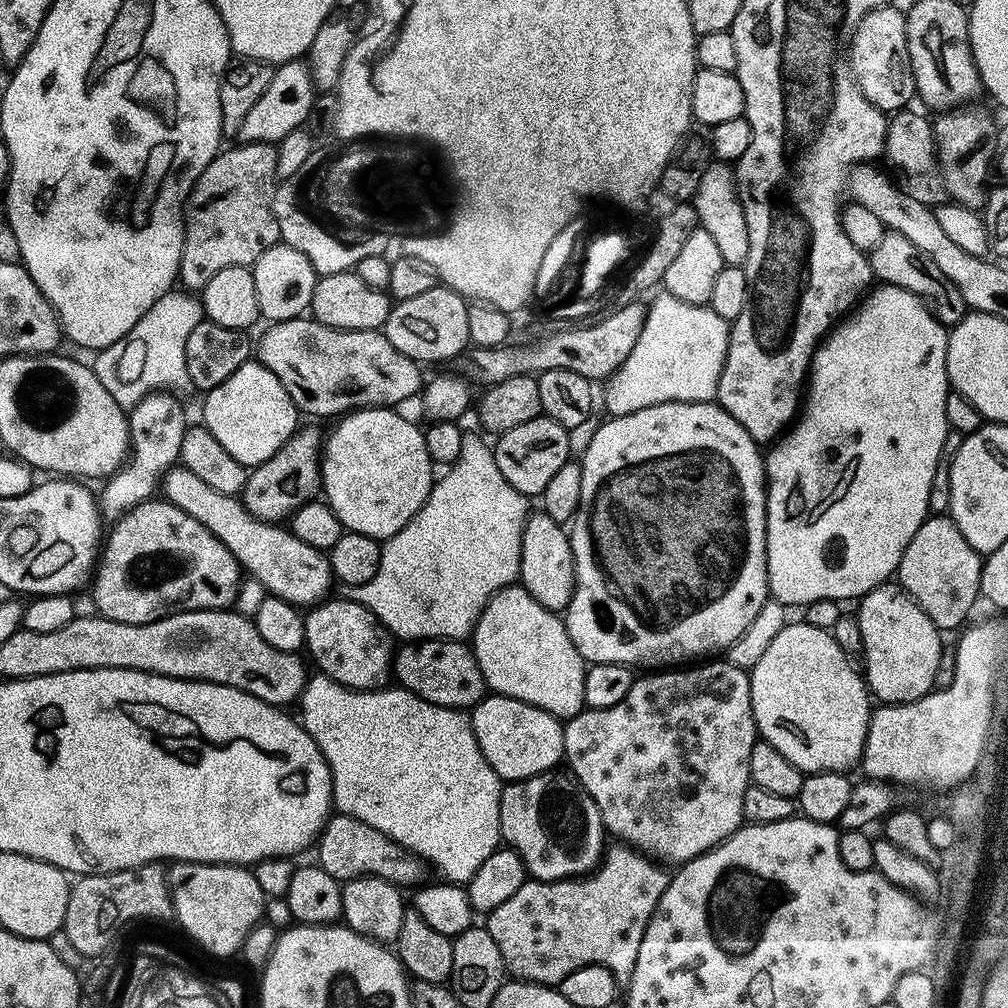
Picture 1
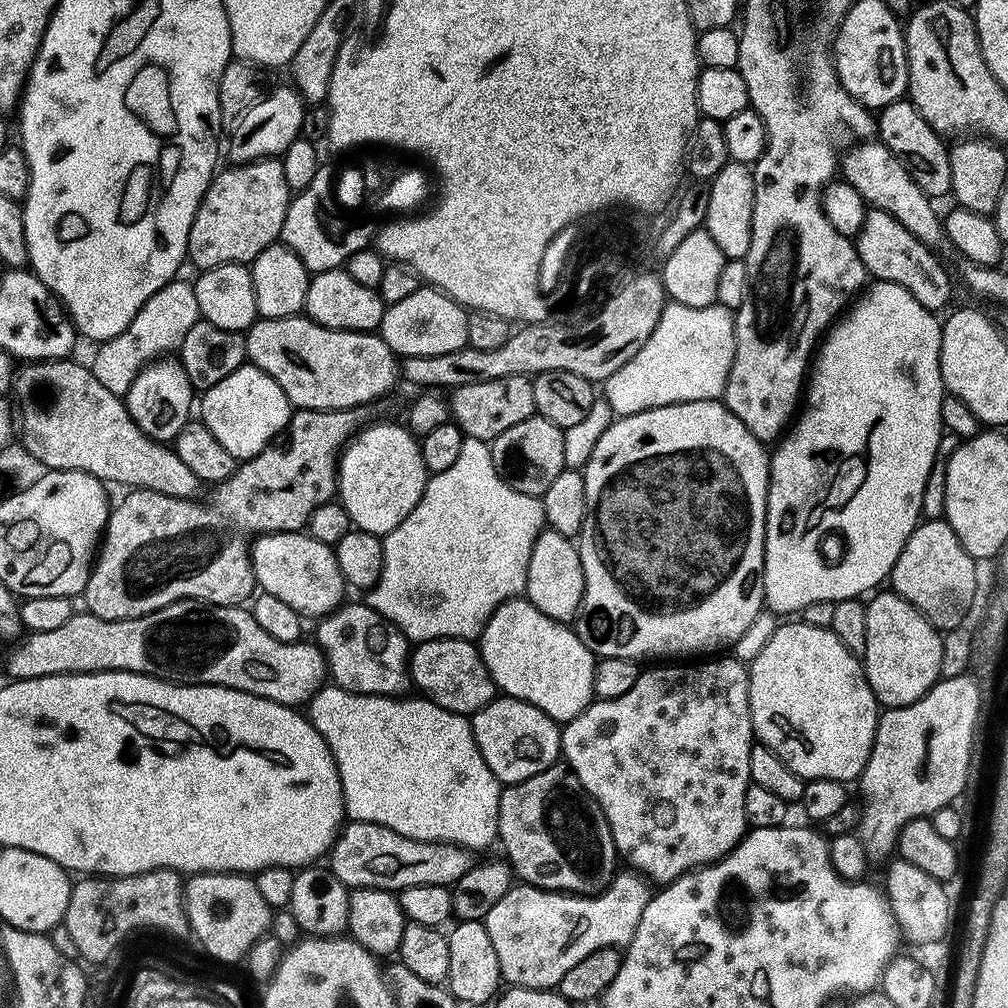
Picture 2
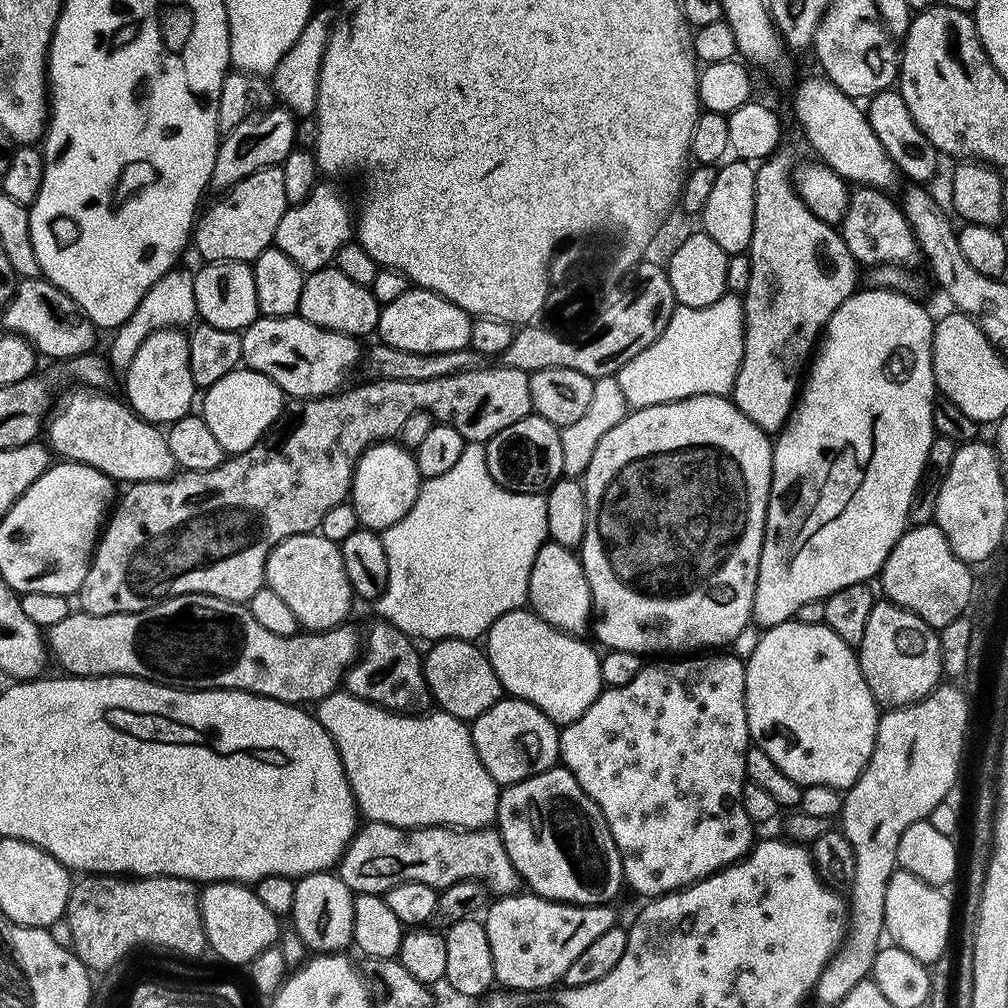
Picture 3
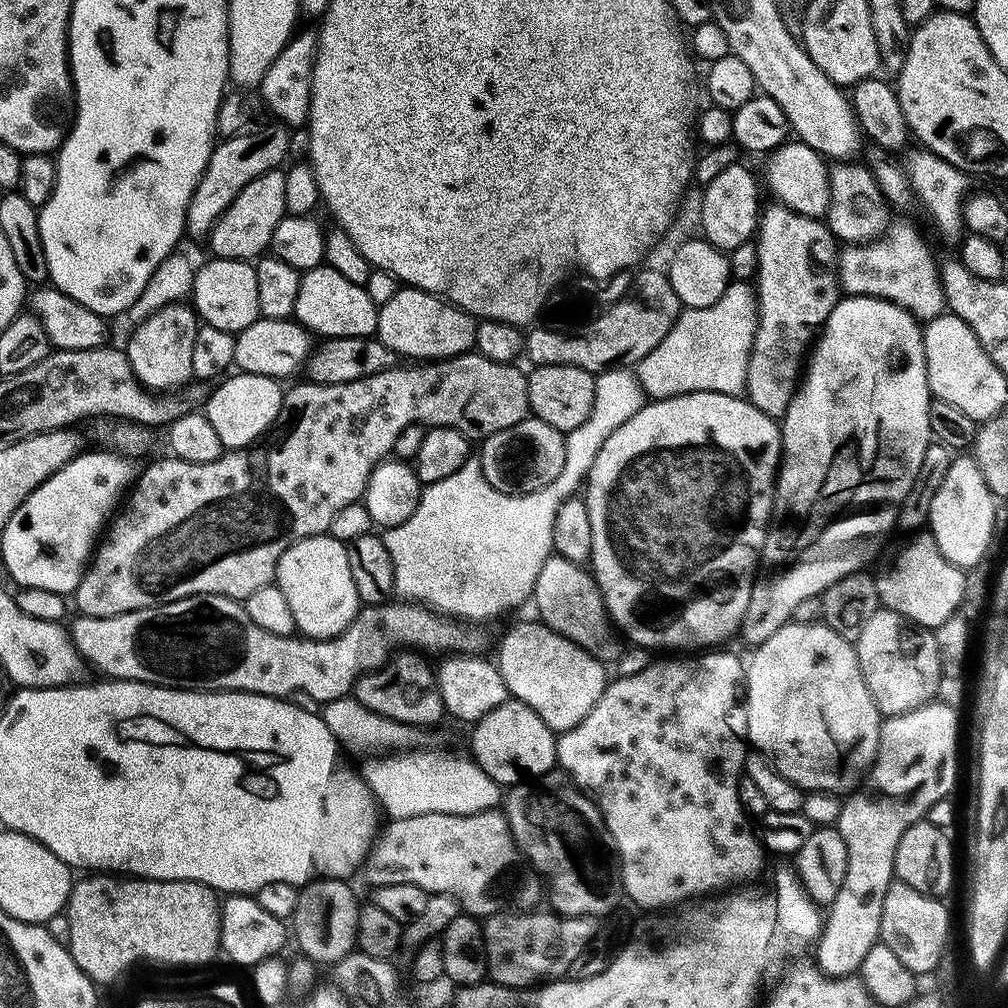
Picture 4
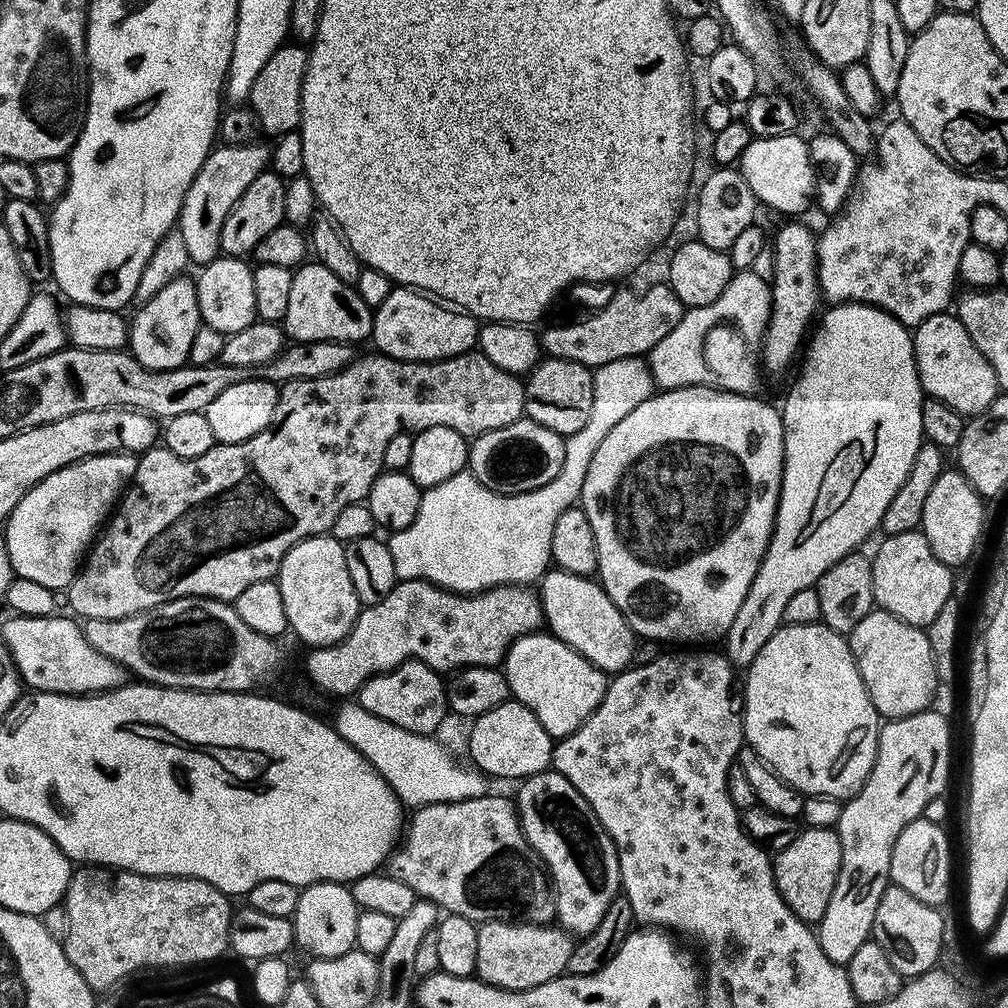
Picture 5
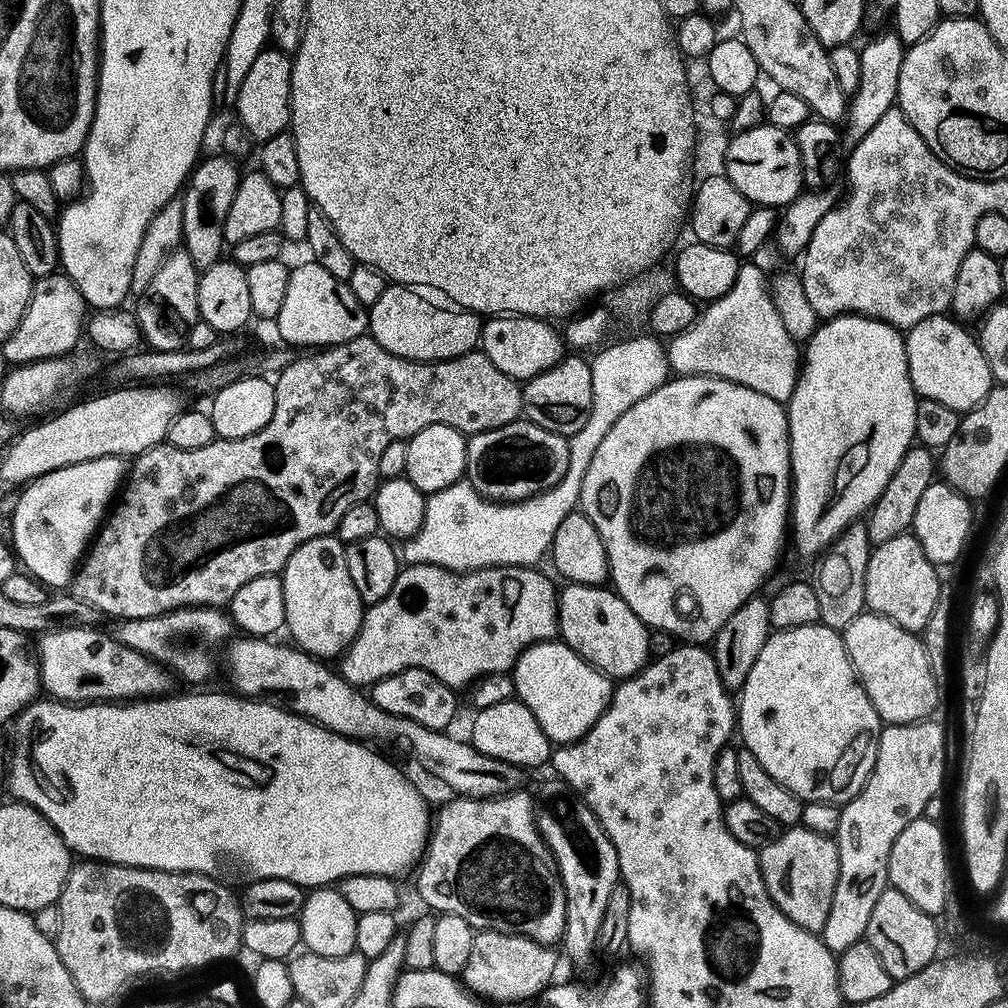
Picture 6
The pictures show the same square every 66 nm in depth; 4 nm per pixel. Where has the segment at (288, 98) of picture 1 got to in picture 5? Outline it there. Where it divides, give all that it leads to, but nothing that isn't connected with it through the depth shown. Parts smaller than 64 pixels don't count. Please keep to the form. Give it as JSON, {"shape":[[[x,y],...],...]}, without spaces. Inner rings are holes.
{"shape":[[[253,142],[250,144],[224,144],[213,147],[212,153],[202,162],[202,170],[194,174],[186,198],[182,198],[180,216],[176,220],[175,231],[182,234],[182,243],[186,245],[186,254],[193,265],[203,266],[214,262],[221,255],[222,226],[230,210],[246,194],[246,186],[258,178],[270,163],[269,145]]]}

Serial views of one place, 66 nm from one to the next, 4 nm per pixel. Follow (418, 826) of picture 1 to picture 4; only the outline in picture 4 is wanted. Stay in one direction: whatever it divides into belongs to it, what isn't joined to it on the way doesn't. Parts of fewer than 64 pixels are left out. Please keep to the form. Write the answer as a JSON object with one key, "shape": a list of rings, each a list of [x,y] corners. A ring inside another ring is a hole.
{"shape":[[[351,695],[323,705],[322,715],[326,726],[330,726],[330,734],[334,734],[341,749],[354,761],[377,805],[391,819],[414,818],[418,814],[465,816],[485,812],[501,803],[501,785],[496,784],[494,778],[490,778],[490,774],[486,774],[486,770],[482,770],[482,766],[478,766],[467,751],[459,752],[458,749],[451,748],[447,738],[442,733],[436,732],[440,730],[415,728],[409,724],[394,722],[390,718],[382,718],[374,714],[374,710],[366,710],[366,706],[362,706],[362,702],[358,702]]]}

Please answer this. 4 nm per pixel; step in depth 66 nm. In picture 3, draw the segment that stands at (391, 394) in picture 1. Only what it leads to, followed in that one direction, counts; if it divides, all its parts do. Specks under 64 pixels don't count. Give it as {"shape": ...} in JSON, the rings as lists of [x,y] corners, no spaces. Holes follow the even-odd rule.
{"shape":[[[259,316],[242,331],[241,361],[253,372],[266,374],[287,397],[330,396],[346,383],[346,376],[357,367],[362,356],[355,337],[328,331],[295,316]]]}

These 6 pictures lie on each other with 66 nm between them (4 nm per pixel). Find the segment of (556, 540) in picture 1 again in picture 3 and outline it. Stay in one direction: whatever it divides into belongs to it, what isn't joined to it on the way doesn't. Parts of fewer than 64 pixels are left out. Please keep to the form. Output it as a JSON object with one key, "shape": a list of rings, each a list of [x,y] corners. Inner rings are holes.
{"shape":[[[551,542],[541,546],[538,558],[534,558],[534,566],[530,570],[528,604],[531,611],[562,632],[584,634],[580,632],[589,631],[593,619],[590,582],[586,582],[584,567],[573,549]]]}

